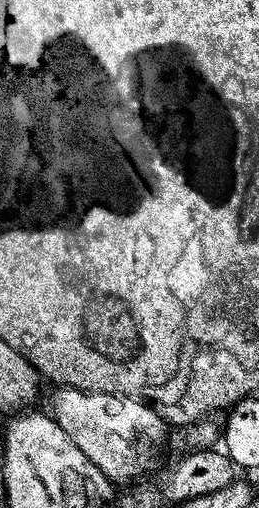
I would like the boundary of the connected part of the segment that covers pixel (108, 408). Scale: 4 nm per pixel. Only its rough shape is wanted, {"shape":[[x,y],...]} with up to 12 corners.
{"shape":[[59,387],[55,422],[106,477],[144,476],[169,425],[146,401]]}

